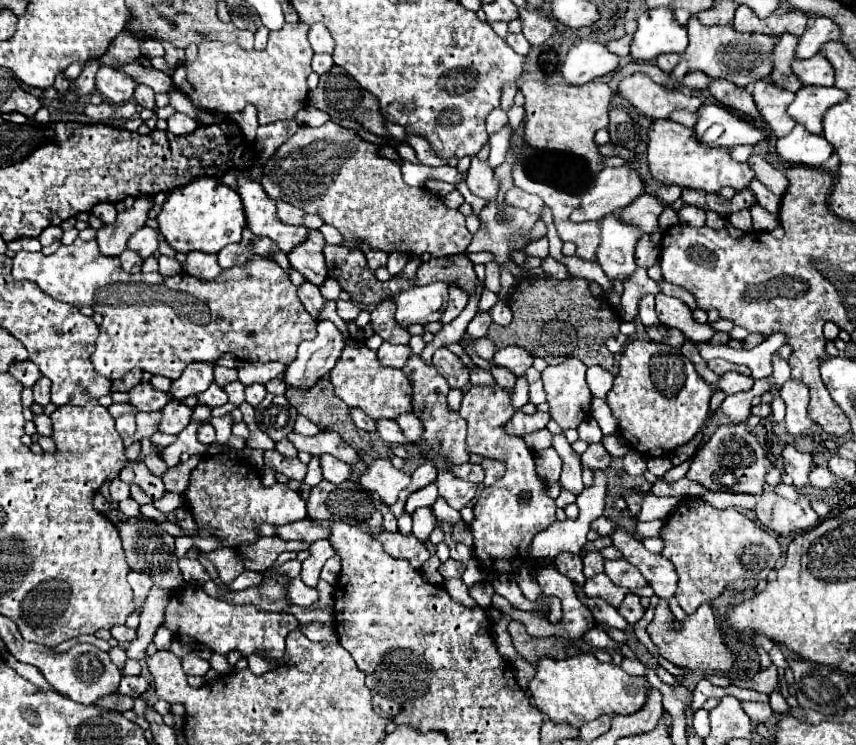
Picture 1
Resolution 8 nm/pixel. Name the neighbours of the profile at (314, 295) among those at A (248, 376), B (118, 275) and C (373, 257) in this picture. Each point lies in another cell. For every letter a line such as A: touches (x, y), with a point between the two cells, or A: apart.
A: apart
B: touches (303, 306)
C: apart

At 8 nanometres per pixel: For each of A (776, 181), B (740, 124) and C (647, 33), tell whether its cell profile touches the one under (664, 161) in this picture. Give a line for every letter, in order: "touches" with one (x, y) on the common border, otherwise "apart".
A: touches (751, 169)
B: touches (705, 142)
C: apart

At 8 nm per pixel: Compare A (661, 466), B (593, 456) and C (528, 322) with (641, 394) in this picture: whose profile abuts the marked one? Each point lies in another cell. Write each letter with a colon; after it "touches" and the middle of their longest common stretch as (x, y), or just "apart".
A: touches (658, 456)
B: apart
C: touches (616, 364)

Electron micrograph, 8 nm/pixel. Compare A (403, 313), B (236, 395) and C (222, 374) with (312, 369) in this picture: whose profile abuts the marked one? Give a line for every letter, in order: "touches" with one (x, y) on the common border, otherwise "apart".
A: apart
B: apart
C: apart

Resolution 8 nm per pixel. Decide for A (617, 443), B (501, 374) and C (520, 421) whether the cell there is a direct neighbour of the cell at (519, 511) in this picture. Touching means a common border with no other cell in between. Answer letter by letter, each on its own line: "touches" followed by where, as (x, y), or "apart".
A: apart
B: touches (503, 386)
C: touches (507, 432)

